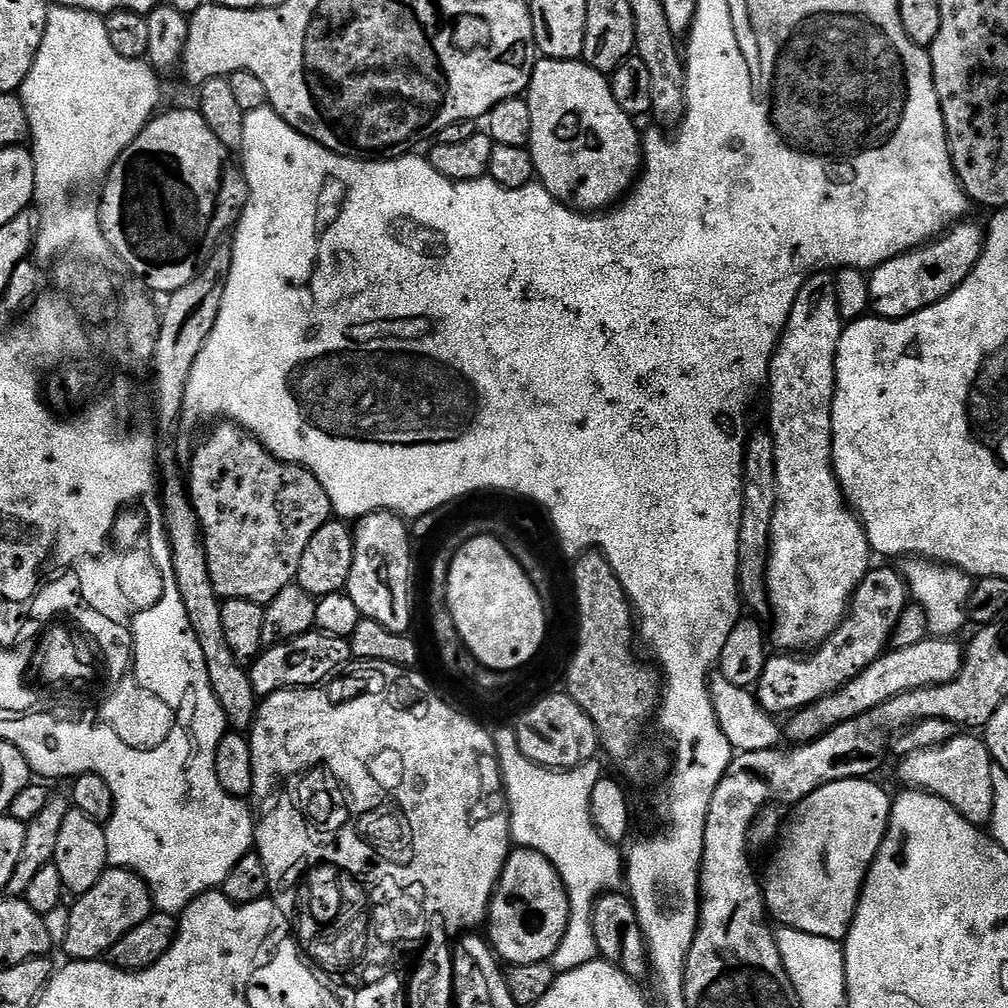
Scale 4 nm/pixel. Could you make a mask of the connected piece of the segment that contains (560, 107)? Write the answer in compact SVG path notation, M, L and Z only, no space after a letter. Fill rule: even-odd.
M540 58L537 59L536 64L532 67L532 77L528 83L526 99L530 112L530 134L528 135L526 147L532 154L532 167L535 175L538 177L539 183L544 185L544 189L555 200L559 200L562 204L567 204L570 208L575 208L577 212L592 214L597 210L607 209L609 206L617 203L633 187L634 181L638 176L638 169L642 164L642 136L639 131L636 133L636 128L632 125L635 124L633 117L626 115L622 110L622 106L618 106L618 102L614 102L612 85L605 73L594 70L589 64L585 64L583 59L549 60L547 58Z

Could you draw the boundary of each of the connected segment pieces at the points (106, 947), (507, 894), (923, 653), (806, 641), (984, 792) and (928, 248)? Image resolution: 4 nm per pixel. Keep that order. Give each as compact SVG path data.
M109 866L102 874L102 878L98 878L98 882L94 882L94 886L90 890L79 893L75 900L76 905L68 908L70 926L66 926L66 938L62 945L62 951L68 955L69 961L101 959L123 936L130 934L130 930L134 930L134 926L146 922L146 918L154 911L152 895L147 884L144 883L144 879L134 872L129 872L127 868L115 866Z
M529 848L509 851L486 917L486 936L497 954L509 965L551 961L567 925L568 891L552 863Z
M926 638L914 646L902 646L885 651L883 656L879 656L870 667L860 676L855 676L846 686L795 713L789 719L792 721L789 722L788 728L786 724L787 739L789 736L793 740L791 743L796 746L810 744L840 724L865 716L878 706L890 702L892 698L898 698L914 690L942 686L958 678L964 665L965 649L961 645L959 648L956 642L952 638Z
M817 274L807 280L802 286L802 290L798 290L798 298L794 298L794 306L790 310L788 319L784 322L784 330L780 334L780 340L776 343L776 352L772 356L772 361L768 363L768 378L766 381L766 393L768 392L768 425L767 431L772 437L772 445L774 446L774 466L776 467L776 477L778 478L778 494L776 495L776 505L774 506L774 514L772 518L772 525L768 534L768 572L766 575L766 587L768 590L768 603L770 605L770 613L772 612L772 634L770 630L770 640L777 644L779 651L784 654L804 654L809 650L816 648L830 636L838 628L844 617L848 615L848 605L852 602L852 597L856 595L856 587L864 581L864 575L870 571L870 563L868 564L868 556L873 555L872 547L868 545L868 539L864 534L864 527L859 519L849 510L846 501L840 491L840 484L836 481L836 474L832 471L832 399L836 393L836 351L838 350L838 342L840 341L840 333L842 331L842 321L838 314L838 306L836 305L836 289L834 287L834 280L831 275Z
M957 734L953 740L946 742L937 748L915 752L903 757L896 768L896 776L904 783L903 787L917 792L929 792L932 796L942 798L954 811L962 814L966 822L977 826L984 826L992 819L994 808L994 782L992 781L992 770L994 761L988 753L988 745L983 739L980 740L976 734Z
M957 222L931 242L871 269L867 277L871 311L882 320L901 320L942 302L942 298L958 290L974 270L984 249L985 229L968 223Z

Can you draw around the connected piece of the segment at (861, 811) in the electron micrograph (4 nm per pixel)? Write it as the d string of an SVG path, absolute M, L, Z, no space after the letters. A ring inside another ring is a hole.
M845 778L838 782L830 782L824 784L821 788L816 788L807 796L803 797L791 809L792 817L783 821L782 827L778 833L778 839L775 841L774 849L776 853L772 856L772 861L768 864L764 876L762 872L762 891L764 894L764 907L767 915L771 917L777 925L785 928L793 928L794 930L802 930L806 934L814 934L818 938L830 938L837 942L843 941L848 935L848 927L852 925L852 919L856 913L856 903L860 901L860 889L864 887L864 880L868 876L869 870L882 842L884 841L885 831L888 829L888 815L892 812L892 800L887 796L878 785L872 780L851 780Z

